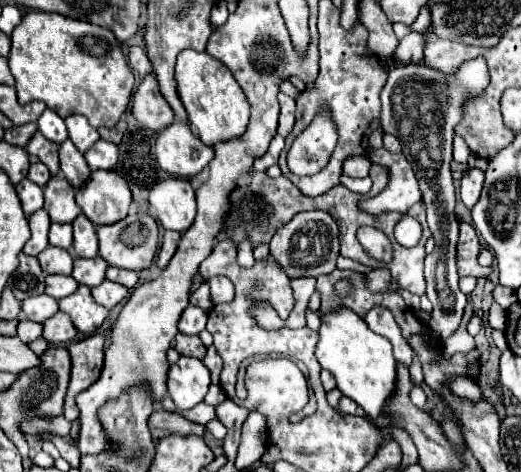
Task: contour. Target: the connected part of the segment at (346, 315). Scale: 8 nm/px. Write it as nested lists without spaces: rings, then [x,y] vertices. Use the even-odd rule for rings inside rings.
[[[337,307],[329,313],[323,313],[321,327],[317,333],[319,333],[319,343],[315,347],[317,361],[321,363],[323,369],[333,373],[341,393],[351,397],[357,405],[361,405],[363,411],[369,415],[369,419],[375,421],[385,401],[391,397],[395,389],[397,363],[391,353],[391,343],[371,333],[365,321],[347,307]],[[369,337],[371,337],[371,349],[369,349]]]

